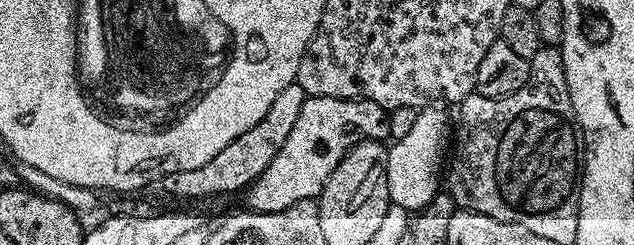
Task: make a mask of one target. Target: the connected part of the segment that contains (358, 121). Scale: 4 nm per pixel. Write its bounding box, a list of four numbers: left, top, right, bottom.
[247,97,389,213]

